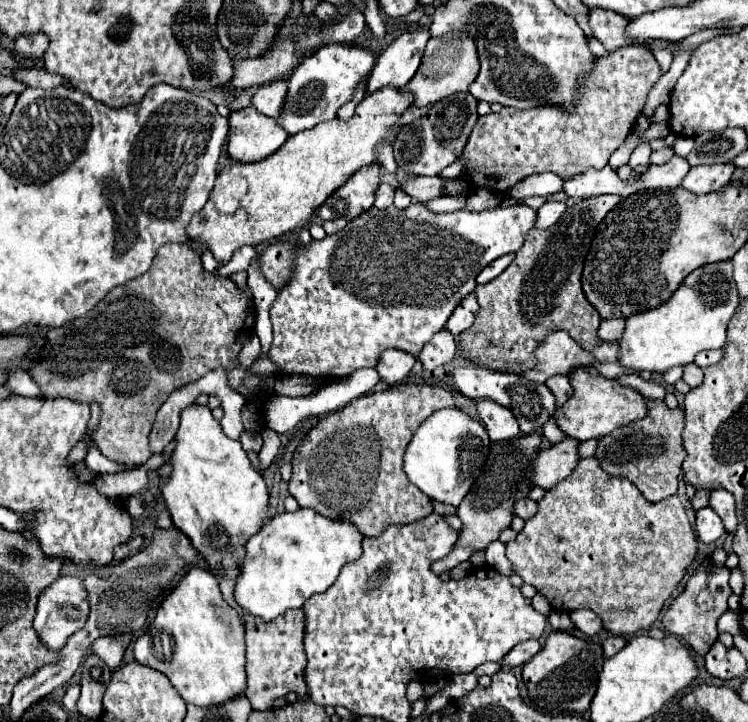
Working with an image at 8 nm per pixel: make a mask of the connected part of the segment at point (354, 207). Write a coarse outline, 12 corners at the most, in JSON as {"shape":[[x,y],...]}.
{"shape":[[380,166],[356,172],[320,208],[322,220],[372,208]]}

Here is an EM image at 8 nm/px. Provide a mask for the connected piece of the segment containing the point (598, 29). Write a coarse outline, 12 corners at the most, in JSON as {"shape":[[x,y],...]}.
{"shape":[[590,10],[590,28],[610,52],[636,44],[628,20]]}

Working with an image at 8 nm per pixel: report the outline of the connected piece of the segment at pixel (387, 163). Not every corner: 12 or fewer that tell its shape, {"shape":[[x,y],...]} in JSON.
{"shape":[[392,144],[378,148],[380,164],[388,172],[396,172]]}

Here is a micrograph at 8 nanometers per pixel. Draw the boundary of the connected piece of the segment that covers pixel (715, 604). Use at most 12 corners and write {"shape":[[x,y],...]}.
{"shape":[[706,558],[662,624],[696,654],[718,638],[730,570]]}

